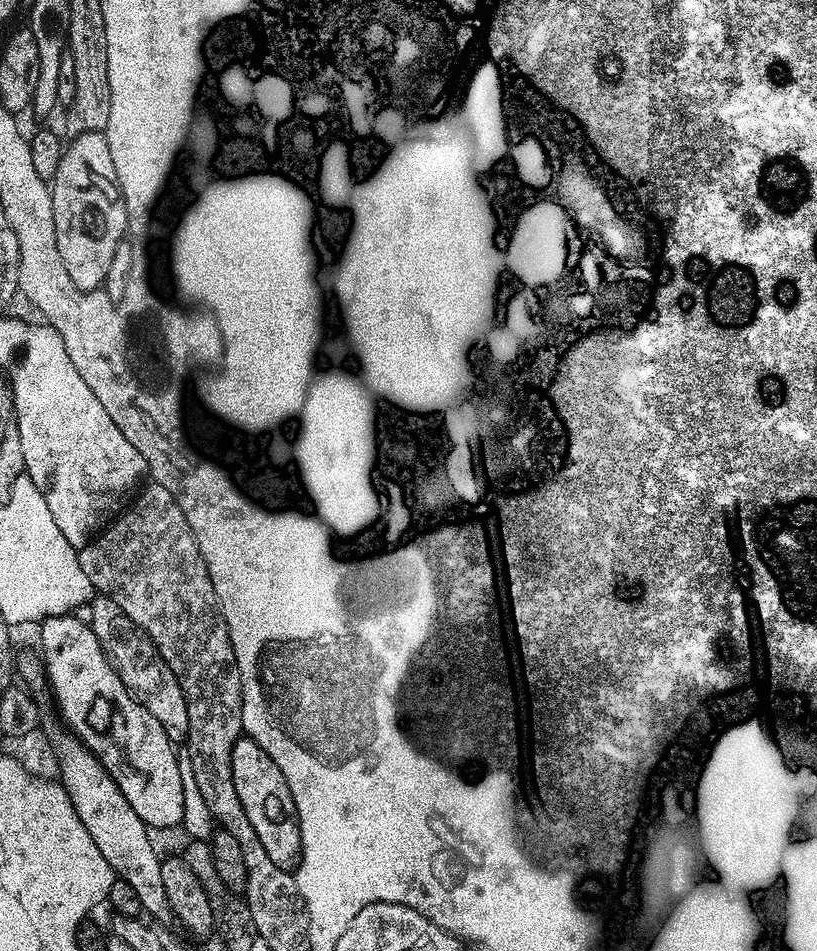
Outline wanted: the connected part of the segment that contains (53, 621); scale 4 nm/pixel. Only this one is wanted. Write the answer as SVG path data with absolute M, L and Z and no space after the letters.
M79 615L51 616L39 621L40 649L47 687L52 688L52 696L60 707L59 719L76 739L82 741L89 751L102 762L102 766L114 778L118 790L126 794L126 802L134 809L134 814L142 818L149 829L172 828L182 825L182 776L178 774L176 748L166 738L162 722L154 714L145 712L128 693L128 687L118 678L112 663L106 658L92 627Z

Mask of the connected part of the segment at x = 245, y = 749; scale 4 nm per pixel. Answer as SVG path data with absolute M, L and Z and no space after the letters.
M245 735L234 742L230 770L234 778L234 790L238 790L238 799L242 801L242 810L246 810L246 818L250 818L250 826L254 826L254 834L258 834L258 842L262 842L270 862L282 870L295 873L302 854L302 834L294 798L290 794L290 786L286 786L282 770L274 766L274 758L270 758L270 754L266 754L258 742Z

